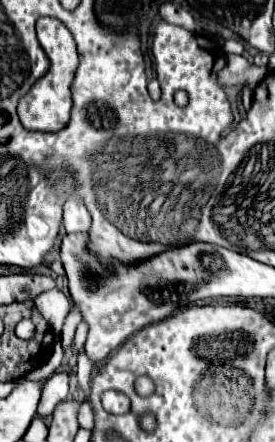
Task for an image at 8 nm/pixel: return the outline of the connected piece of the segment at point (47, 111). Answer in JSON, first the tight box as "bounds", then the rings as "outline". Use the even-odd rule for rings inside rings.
{"bounds":[19,18,77,132],"outline":[[[41,18],[37,20],[37,40],[41,44],[41,48],[45,50],[51,66],[47,70],[47,74],[43,78],[39,78],[35,82],[35,86],[19,100],[19,118],[21,124],[29,130],[43,130],[43,132],[57,132],[63,130],[69,124],[71,118],[71,108],[73,108],[73,100],[71,100],[71,84],[75,78],[75,70],[77,70],[77,48],[75,48],[75,40],[69,34],[69,30],[55,18]]]}

